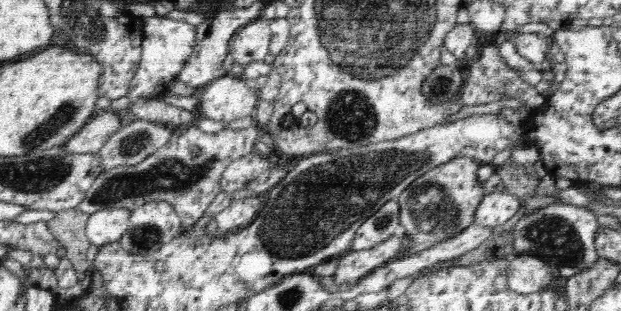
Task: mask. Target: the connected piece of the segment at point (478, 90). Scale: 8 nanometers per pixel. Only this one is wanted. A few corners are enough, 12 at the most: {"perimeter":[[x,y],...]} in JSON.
{"perimeter":[[494,44],[479,49],[457,100],[477,106],[547,98],[521,80]]}

